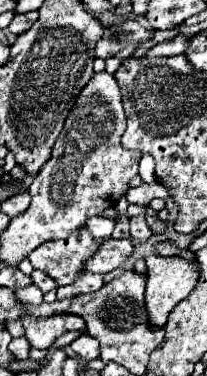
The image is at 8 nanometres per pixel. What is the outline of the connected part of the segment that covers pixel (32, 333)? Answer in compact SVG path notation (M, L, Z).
M52 316L52 318L42 318L42 320L22 320L26 328L26 338L34 348L50 348L56 338L60 338L66 332L86 332L86 322L78 316Z

